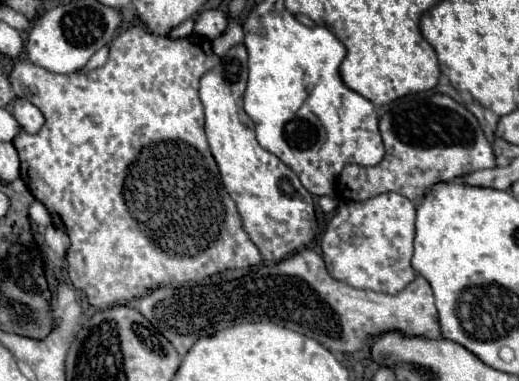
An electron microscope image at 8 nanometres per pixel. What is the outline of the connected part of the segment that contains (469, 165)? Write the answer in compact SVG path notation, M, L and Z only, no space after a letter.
M415 93L399 97L379 119L379 131L385 143L383 161L373 167L347 165L337 179L337 193L341 199L365 201L393 191L405 195L417 205L437 181L453 181L469 175L471 171L495 167L491 143L485 139L475 115L443 93Z

